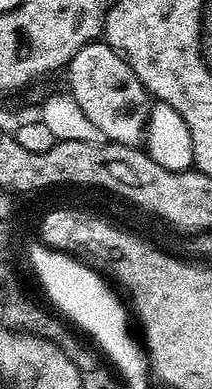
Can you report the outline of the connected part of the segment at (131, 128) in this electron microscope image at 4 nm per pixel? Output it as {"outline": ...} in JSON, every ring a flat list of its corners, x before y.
{"outline":[[105,40,90,42,76,56,72,56,70,65,65,67,69,94,74,97,80,112,100,128,103,139,119,142,125,146,143,145,146,125,150,119,152,96,144,84,132,72,125,58,119,56]]}

